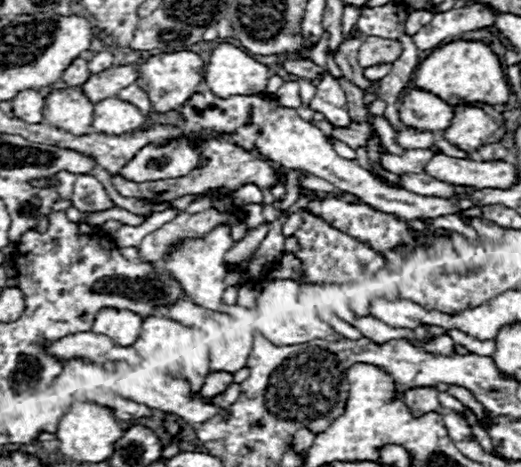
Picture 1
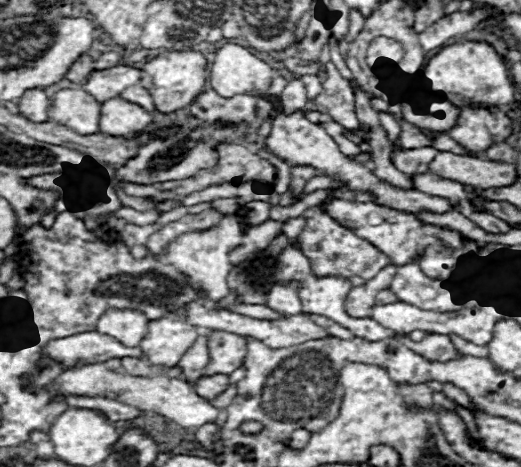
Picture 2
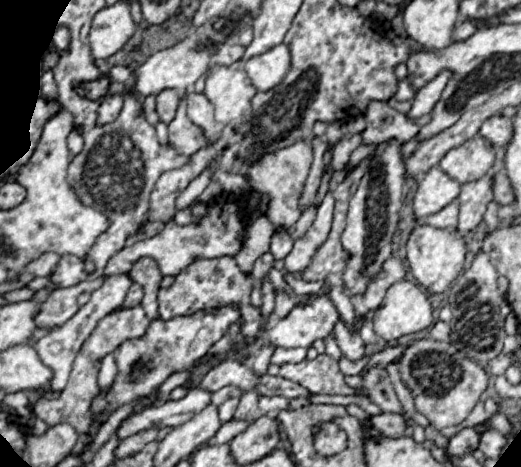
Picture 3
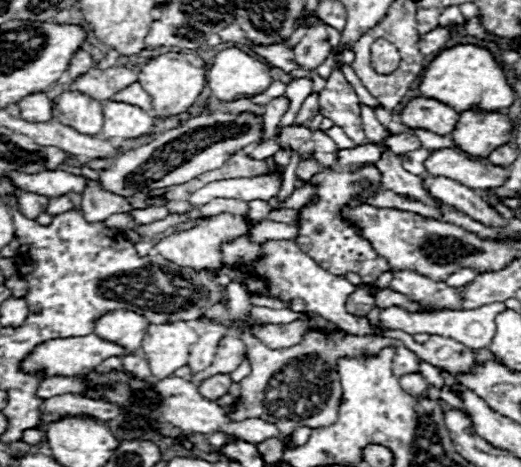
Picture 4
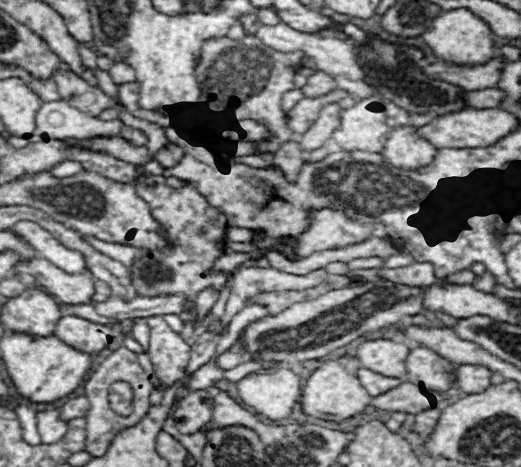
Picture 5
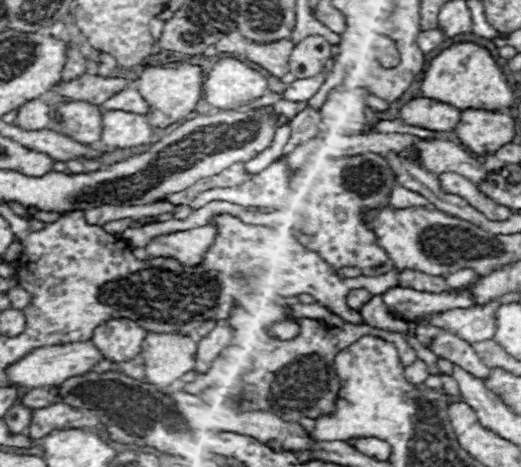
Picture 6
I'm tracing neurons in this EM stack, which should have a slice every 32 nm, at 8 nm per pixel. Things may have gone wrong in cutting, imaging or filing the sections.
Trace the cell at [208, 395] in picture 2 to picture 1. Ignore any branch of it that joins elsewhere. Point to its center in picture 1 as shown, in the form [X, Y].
[217, 383]

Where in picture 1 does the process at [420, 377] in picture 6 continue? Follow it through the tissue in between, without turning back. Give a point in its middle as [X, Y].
[420, 402]

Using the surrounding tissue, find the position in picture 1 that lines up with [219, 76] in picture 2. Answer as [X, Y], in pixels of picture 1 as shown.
[214, 77]

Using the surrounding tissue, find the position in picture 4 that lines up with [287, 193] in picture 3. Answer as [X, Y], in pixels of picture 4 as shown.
[212, 237]

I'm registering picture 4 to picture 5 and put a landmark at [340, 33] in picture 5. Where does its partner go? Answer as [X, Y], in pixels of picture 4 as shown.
[199, 440]

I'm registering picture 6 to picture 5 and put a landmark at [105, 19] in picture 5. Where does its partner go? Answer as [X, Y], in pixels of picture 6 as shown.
[437, 427]

